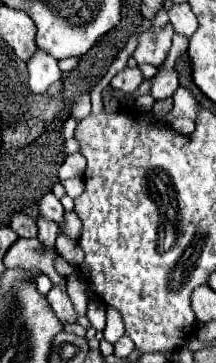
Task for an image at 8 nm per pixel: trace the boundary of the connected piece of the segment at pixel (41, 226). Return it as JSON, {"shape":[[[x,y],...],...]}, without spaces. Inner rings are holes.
{"shape":[[[38,216],[38,238],[44,244],[44,248],[52,248],[58,236],[58,224],[52,220],[44,220],[44,216]]]}

